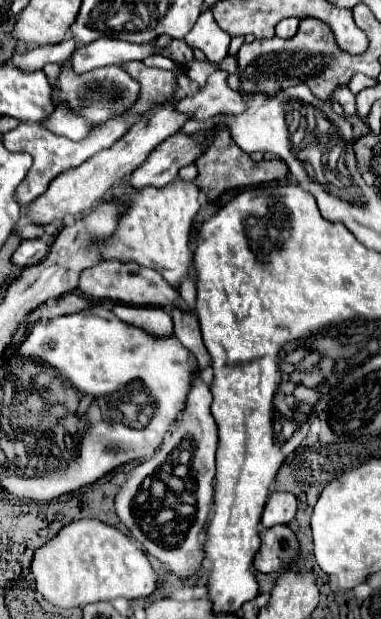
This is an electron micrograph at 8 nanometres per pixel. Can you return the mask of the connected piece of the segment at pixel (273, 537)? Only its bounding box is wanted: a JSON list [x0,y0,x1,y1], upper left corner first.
[253,527,299,573]

